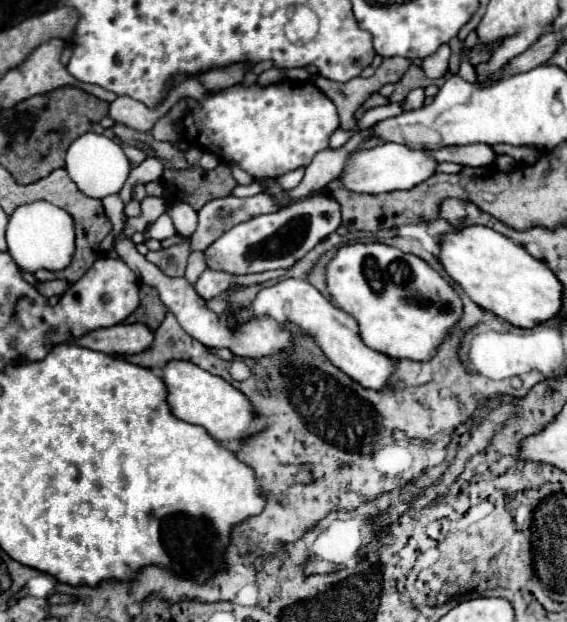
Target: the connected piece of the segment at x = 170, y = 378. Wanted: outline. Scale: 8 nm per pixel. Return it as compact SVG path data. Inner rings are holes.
M168 361L162 367L162 381L166 385L168 409L176 419L204 427L218 441L220 439L240 441L252 435L248 427L254 421L254 415L252 415L252 407L246 395L236 391L222 377L212 375L190 361Z

